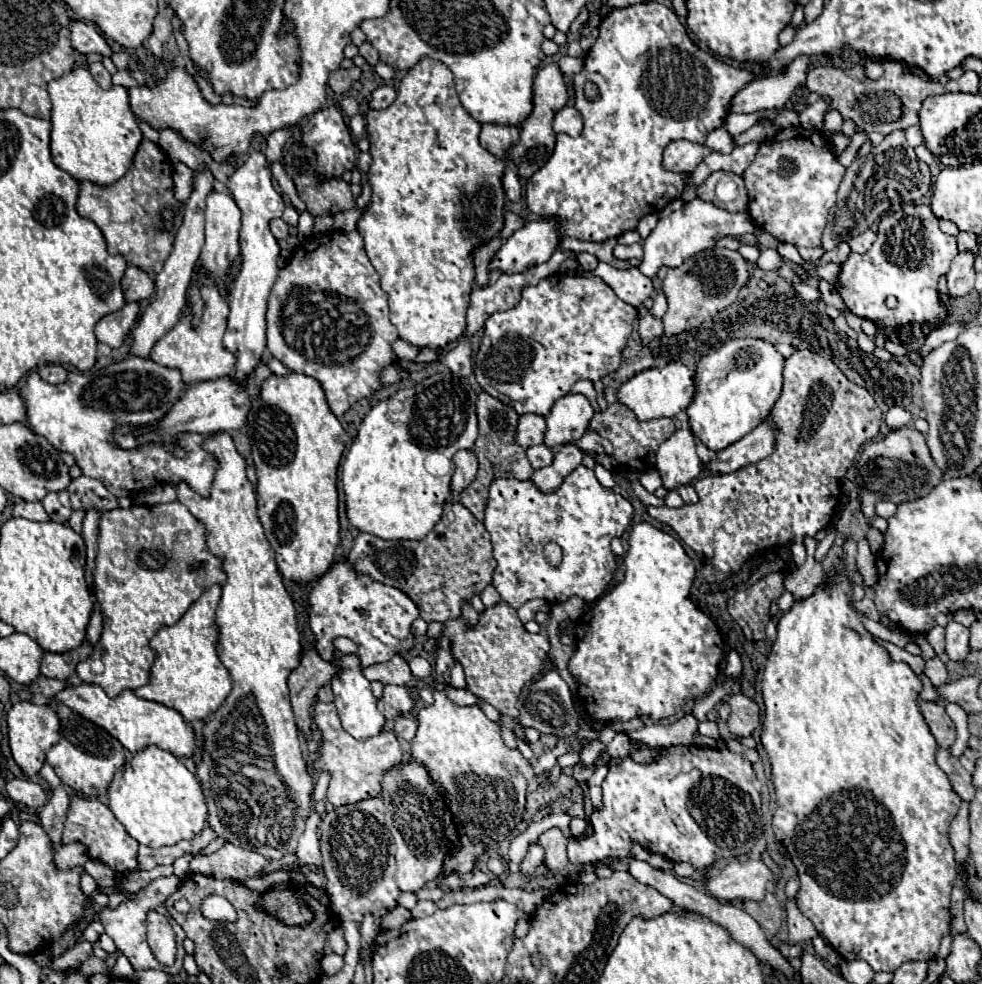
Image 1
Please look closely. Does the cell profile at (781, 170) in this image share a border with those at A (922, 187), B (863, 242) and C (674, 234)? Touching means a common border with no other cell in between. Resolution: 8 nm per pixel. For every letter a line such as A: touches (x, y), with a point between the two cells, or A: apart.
A: touches (831, 206)
B: apart
C: touches (753, 220)

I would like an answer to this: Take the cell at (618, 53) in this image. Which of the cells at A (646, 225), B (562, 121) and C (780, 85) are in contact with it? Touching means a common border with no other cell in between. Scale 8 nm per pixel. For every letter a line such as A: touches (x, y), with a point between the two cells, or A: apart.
A: touches (643, 216)
B: touches (582, 120)
C: touches (736, 92)

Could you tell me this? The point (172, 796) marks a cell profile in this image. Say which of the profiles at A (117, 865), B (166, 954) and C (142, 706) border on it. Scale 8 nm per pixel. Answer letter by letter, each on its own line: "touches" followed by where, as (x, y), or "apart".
A: touches (122, 825)
B: apart
C: touches (159, 747)

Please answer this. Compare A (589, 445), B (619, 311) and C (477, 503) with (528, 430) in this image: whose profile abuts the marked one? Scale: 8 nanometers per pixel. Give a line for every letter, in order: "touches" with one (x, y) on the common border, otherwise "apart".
A: apart
B: touches (535, 413)
C: touches (515, 436)

